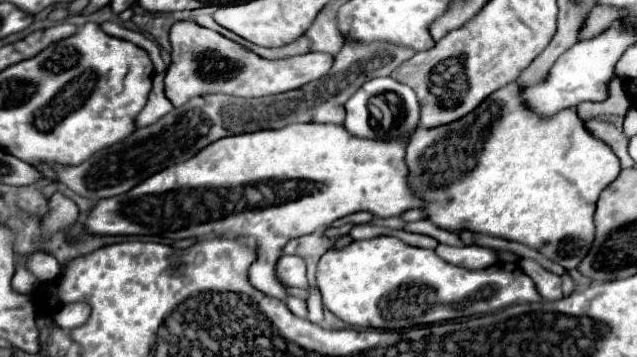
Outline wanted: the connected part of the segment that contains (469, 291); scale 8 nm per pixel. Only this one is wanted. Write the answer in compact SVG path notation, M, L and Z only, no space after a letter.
M397 237L351 241L347 247L329 249L319 261L317 287L323 305L347 325L385 331L445 323L495 313L517 303L541 301L533 281L517 263L469 271L443 261L433 249L409 247Z

